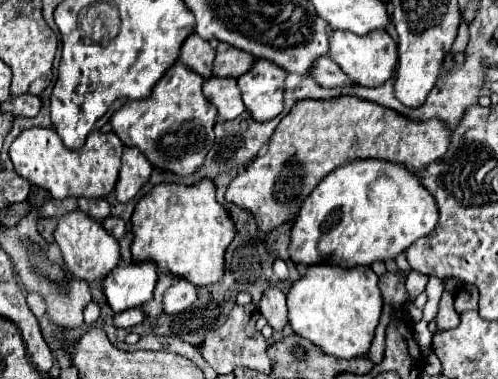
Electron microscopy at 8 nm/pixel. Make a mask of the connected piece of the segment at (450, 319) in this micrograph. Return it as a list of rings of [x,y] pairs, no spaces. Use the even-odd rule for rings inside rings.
[[[443,292],[441,302],[439,302],[439,312],[437,312],[437,330],[447,330],[447,328],[455,328],[459,322],[459,316],[453,308],[453,294],[451,292]]]

